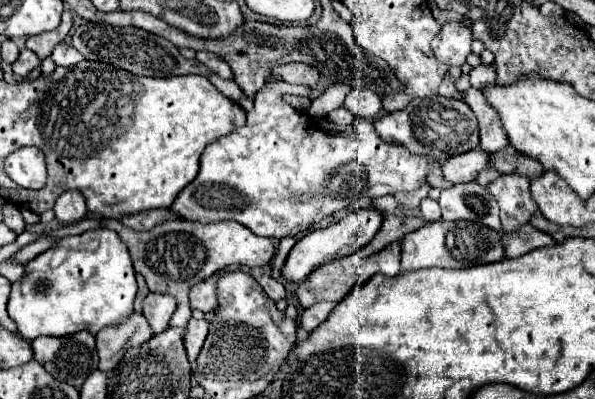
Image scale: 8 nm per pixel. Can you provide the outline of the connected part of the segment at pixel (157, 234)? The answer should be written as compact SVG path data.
M105 219L105 227L115 230L119 238L127 244L135 272L143 274L151 292L169 294L177 300L177 310L171 318L171 326L187 326L189 314L189 290L191 286L199 284L201 280L213 276L215 272L227 266L265 266L275 256L275 246L269 238L255 236L247 226L239 222L215 222L215 224L201 224L201 222L163 222L149 232L133 232L125 228L119 220Z

